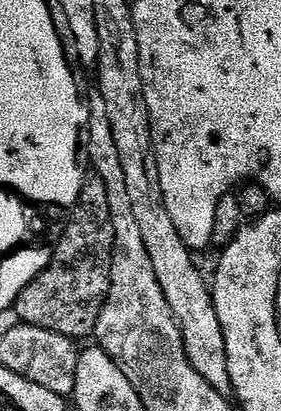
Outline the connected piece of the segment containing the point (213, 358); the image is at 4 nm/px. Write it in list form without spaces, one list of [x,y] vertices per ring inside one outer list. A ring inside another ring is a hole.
[[[148,245],[148,256],[152,260],[152,268],[156,272],[156,280],[160,280],[160,288],[172,308],[174,318],[182,330],[182,343],[186,349],[188,360],[216,392],[229,395],[231,393],[230,376],[228,374],[228,352],[224,344],[224,332],[220,324],[220,316],[216,316],[214,296],[211,287],[202,279],[198,266],[194,263],[195,255],[187,246]]]

